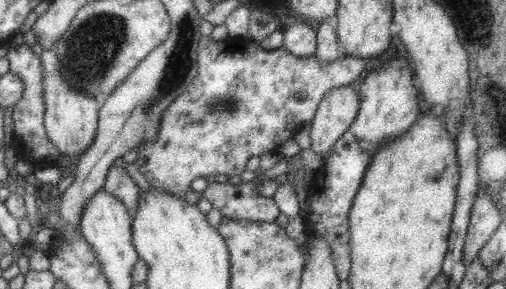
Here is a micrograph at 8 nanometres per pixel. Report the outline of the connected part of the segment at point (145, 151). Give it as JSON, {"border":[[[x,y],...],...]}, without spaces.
{"border":[[[200,36],[198,41],[198,71],[185,91],[162,111],[154,142],[141,144],[123,154],[125,163],[139,163],[138,171],[152,188],[163,189],[177,199],[191,205],[200,198],[192,191],[191,182],[209,175],[240,176],[245,163],[253,155],[276,152],[285,139],[293,138],[304,122],[310,122],[319,100],[326,91],[348,85],[357,79],[365,67],[366,59],[343,54],[330,62],[318,62],[314,54],[299,57],[289,53],[282,45],[277,49],[261,49],[258,42],[226,37],[214,41],[211,36]]]}

